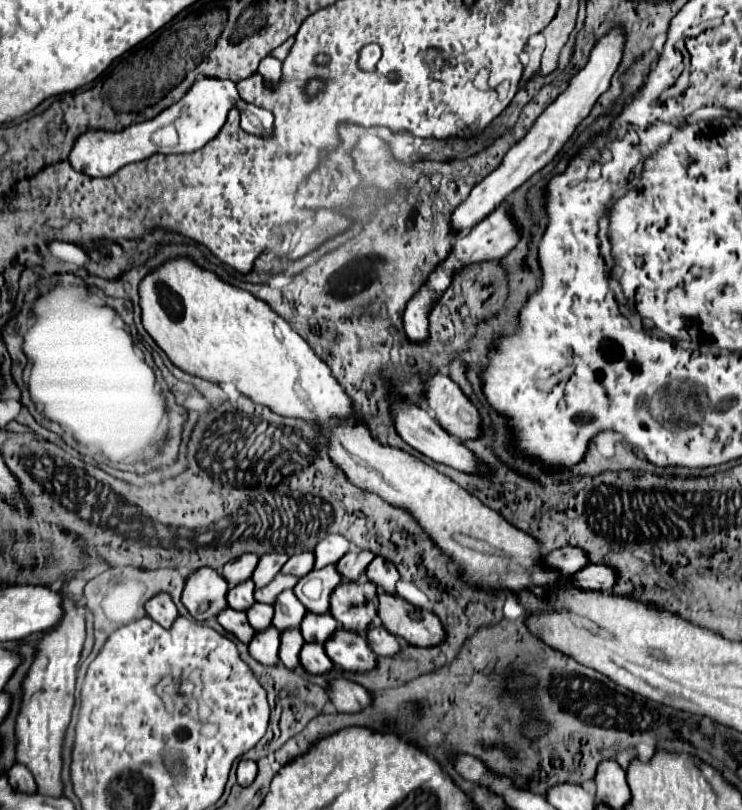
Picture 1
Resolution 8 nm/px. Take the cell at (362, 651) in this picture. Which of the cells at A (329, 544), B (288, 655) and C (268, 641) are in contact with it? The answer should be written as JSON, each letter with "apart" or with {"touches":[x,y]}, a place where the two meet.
{"A":"apart","B":"apart","C":"apart"}

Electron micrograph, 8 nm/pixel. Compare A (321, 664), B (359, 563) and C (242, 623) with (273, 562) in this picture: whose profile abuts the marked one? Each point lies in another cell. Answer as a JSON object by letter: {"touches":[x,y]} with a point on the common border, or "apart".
{"A":"apart","B":"apart","C":"apart"}

